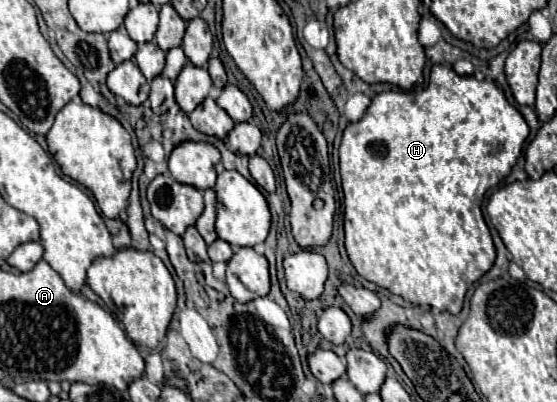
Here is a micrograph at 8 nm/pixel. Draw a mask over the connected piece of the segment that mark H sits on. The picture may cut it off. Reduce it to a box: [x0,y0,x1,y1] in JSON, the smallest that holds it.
[340,64,530,314]

